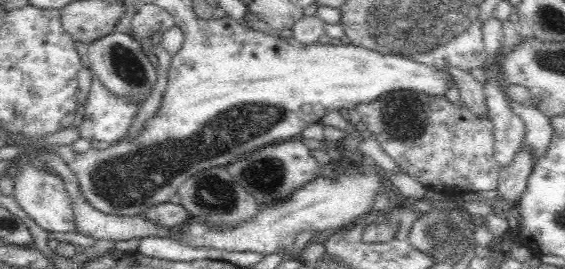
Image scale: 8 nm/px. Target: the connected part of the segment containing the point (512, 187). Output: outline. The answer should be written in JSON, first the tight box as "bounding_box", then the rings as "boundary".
{"bounding_box":[497,147,533,201],"boundary":[[[522,147],[510,165],[501,167],[500,180],[497,186],[498,198],[504,201],[514,201],[520,199],[527,187],[527,181],[533,171],[533,153],[529,149]]]}

